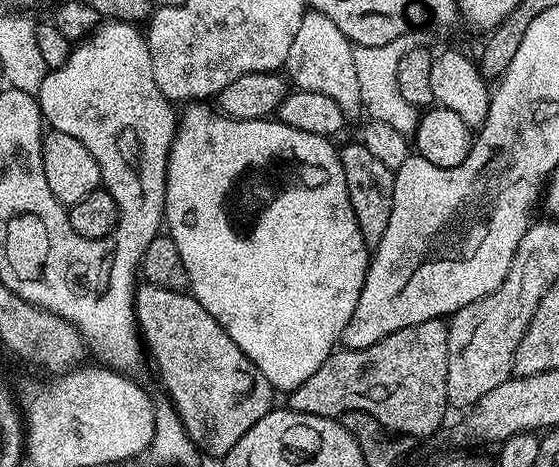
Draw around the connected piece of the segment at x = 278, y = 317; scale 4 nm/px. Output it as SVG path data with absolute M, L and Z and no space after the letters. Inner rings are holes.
M191 103L186 106L178 118L178 129L168 157L167 190L165 191L164 211L166 213L165 229L177 243L177 251L181 251L181 260L185 262L185 271L189 271L189 292L191 296L225 327L229 339L241 347L241 351L265 375L272 390L290 391L301 387L325 359L336 352L340 344L345 323L353 316L353 307L357 307L357 299L363 290L369 247L363 241L361 231L357 227L357 219L353 215L353 207L349 203L349 191L345 187L345 171L339 158L339 149L331 146L332 142L321 135L309 135L309 131L297 131L278 119L260 119L242 121L229 117L207 103Z

